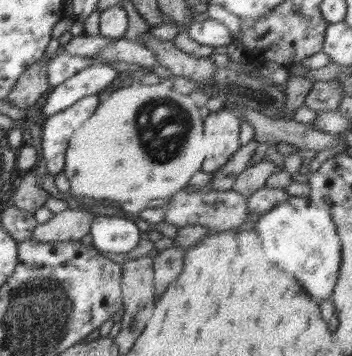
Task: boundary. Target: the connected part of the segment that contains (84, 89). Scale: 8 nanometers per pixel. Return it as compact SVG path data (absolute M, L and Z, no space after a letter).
M106 63L94 64L80 70L64 83L57 85L48 94L46 104L42 109L45 119L70 107L83 97L98 94L107 86L110 86L116 78L116 69Z

